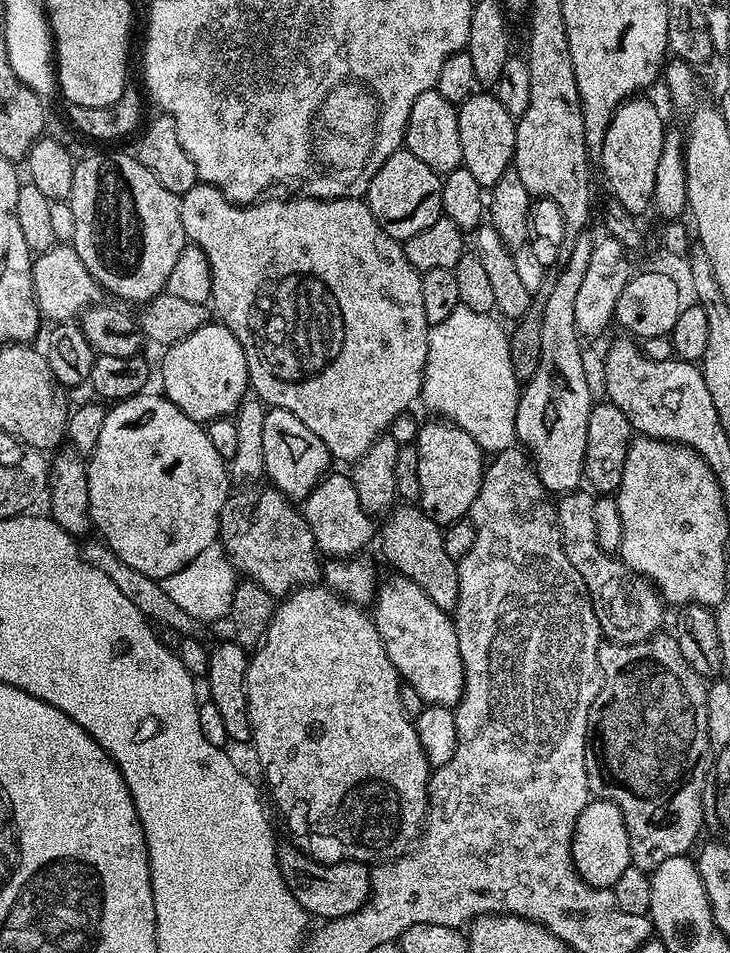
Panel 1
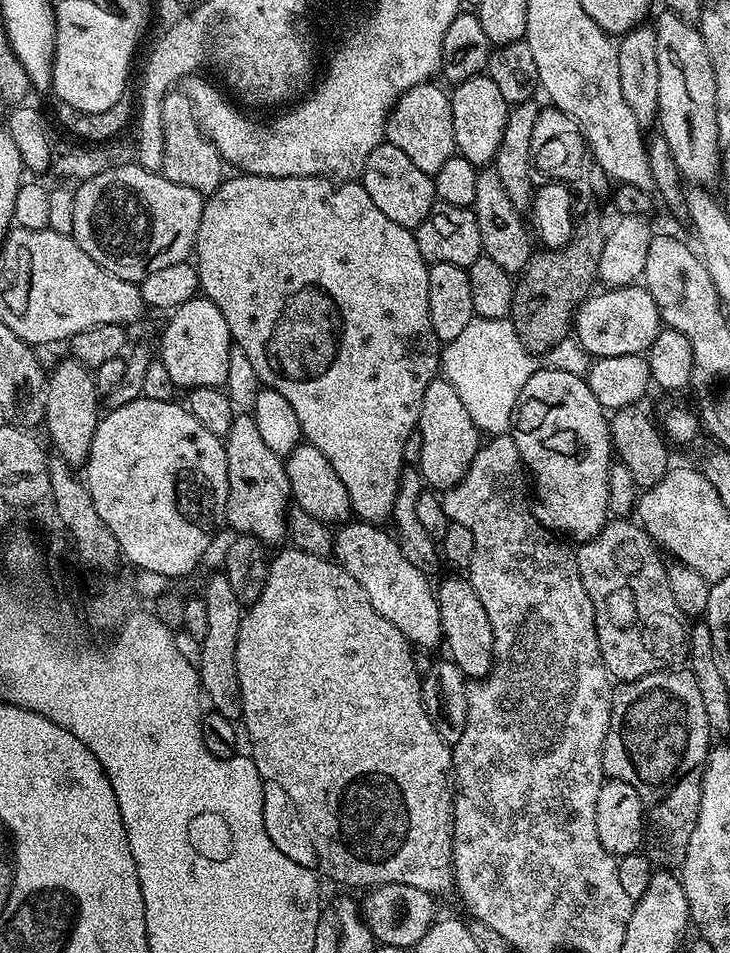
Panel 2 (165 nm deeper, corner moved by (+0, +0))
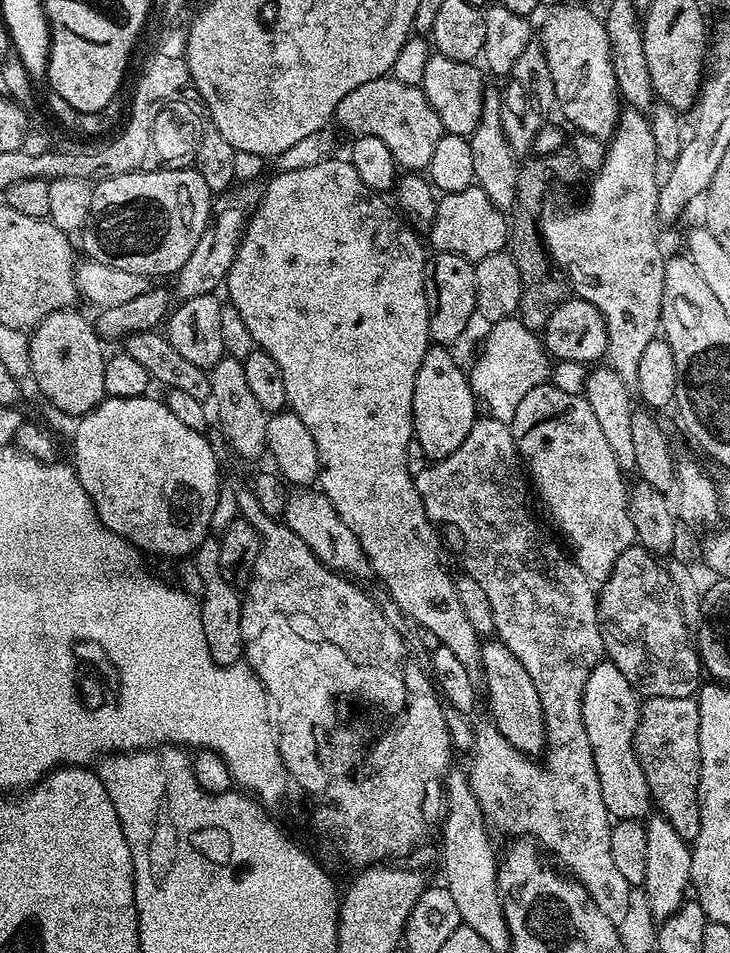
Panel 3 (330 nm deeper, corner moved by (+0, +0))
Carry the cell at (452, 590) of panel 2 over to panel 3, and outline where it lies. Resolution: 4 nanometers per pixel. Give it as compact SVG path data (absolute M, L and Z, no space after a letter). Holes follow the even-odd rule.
M492 638L480 646L480 675L483 687L488 687L488 708L498 731L520 752L537 757L546 746L544 715L534 682L530 674L526 674L526 666L522 666L522 662L518 662L499 639Z

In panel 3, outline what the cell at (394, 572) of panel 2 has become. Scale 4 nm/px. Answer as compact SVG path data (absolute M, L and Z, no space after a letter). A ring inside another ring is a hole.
M310 486L293 487L285 499L282 518L287 527L294 531L296 537L301 538L303 544L319 558L320 563L325 567L352 576L355 576L354 574L371 575L372 571L360 540L346 526L346 522L342 521L324 492Z

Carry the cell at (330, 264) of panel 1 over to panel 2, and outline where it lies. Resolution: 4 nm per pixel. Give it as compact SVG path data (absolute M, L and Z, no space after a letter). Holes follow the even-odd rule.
M247 174L232 175L218 186L215 194L205 199L202 218L198 222L194 267L200 279L200 292L207 300L214 302L218 310L222 310L222 318L226 318L233 345L240 347L250 358L261 385L278 390L278 394L282 394L282 398L290 402L294 414L298 417L301 437L318 450L322 450L330 466L334 466L334 474L342 478L342 486L346 486L346 494L350 494L353 513L361 521L383 525L392 515L394 498L398 494L400 474L405 467L406 438L410 438L410 434L417 431L422 398L430 382L437 379L441 371L442 341L434 334L428 317L430 265L422 258L422 250L418 250L415 231L398 226L398 222L390 222L390 218L386 218L386 214L382 214L382 210L374 206L370 194L366 194L364 185L359 182L337 182L326 176L274 178Z

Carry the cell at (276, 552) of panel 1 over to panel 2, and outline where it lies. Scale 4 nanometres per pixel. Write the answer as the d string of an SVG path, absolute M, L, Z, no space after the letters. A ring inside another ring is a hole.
M251 414L233 415L224 449L228 463L227 527L241 536L255 536L265 545L279 545L288 530L286 513L292 500L284 460L262 442L256 418Z

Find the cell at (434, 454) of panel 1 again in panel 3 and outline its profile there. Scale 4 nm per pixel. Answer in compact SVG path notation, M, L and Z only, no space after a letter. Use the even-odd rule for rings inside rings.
M429 346L422 358L422 366L418 366L418 378L414 378L414 398L412 399L412 431L414 438L422 446L425 457L429 461L445 460L470 434L470 426L478 419L478 401L472 393L469 377L460 369L460 364L451 356L444 346Z

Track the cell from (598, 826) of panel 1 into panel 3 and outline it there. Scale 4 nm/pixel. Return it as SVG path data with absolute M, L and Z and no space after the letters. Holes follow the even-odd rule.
M601 662L593 666L592 673L584 683L582 722L586 726L586 738L590 738L590 750L594 754L594 766L598 770L598 786L602 786L602 802L609 817L616 820L640 820L649 815L654 804L652 791L646 782L646 774L638 762L635 748L632 747L636 724L640 720L640 705L637 691L614 664Z

